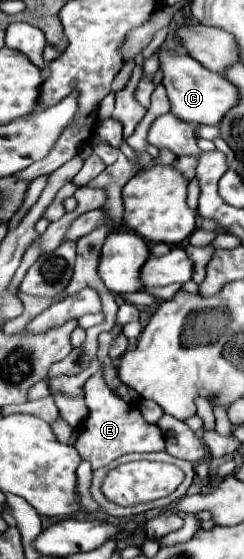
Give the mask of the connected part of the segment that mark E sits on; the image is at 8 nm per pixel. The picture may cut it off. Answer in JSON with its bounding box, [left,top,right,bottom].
[75,371,165,469]

